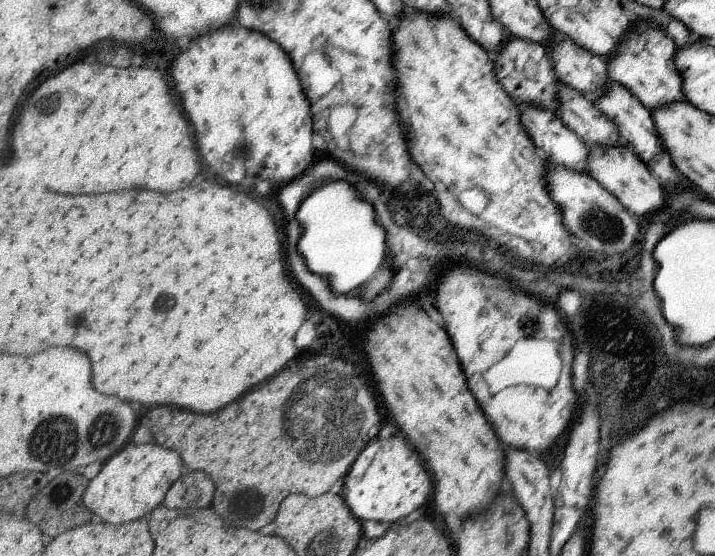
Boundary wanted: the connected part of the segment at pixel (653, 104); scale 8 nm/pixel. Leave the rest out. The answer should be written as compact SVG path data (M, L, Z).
M650 20L631 21L633 27L622 36L618 52L607 61L608 76L628 88L650 112L674 102L684 102L684 79L676 70L674 40L662 30L662 26L656 26Z

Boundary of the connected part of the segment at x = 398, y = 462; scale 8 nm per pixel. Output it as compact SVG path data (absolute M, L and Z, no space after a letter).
M375 438L360 452L351 470L344 476L344 500L361 522L394 523L420 508L432 492L432 478L426 464L404 438Z

